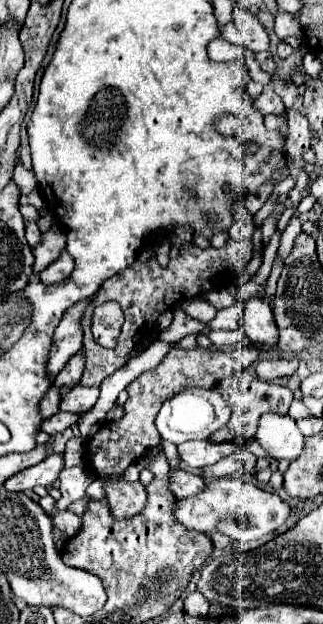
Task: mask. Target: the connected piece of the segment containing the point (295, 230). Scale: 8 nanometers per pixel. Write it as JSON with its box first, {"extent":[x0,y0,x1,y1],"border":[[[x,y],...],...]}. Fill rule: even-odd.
{"extent":[279,217,301,257],"border":[[[293,217],[291,223],[289,223],[289,227],[287,227],[287,229],[283,231],[283,235],[281,235],[281,245],[279,245],[279,255],[281,255],[281,257],[287,257],[293,241],[295,241],[295,237],[297,237],[299,233],[301,233],[301,221],[299,221],[297,217]]]}

